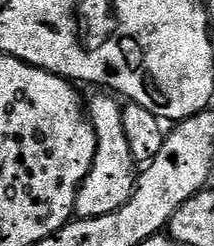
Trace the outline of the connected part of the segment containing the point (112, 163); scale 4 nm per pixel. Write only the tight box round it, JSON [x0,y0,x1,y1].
[74,94,136,219]

